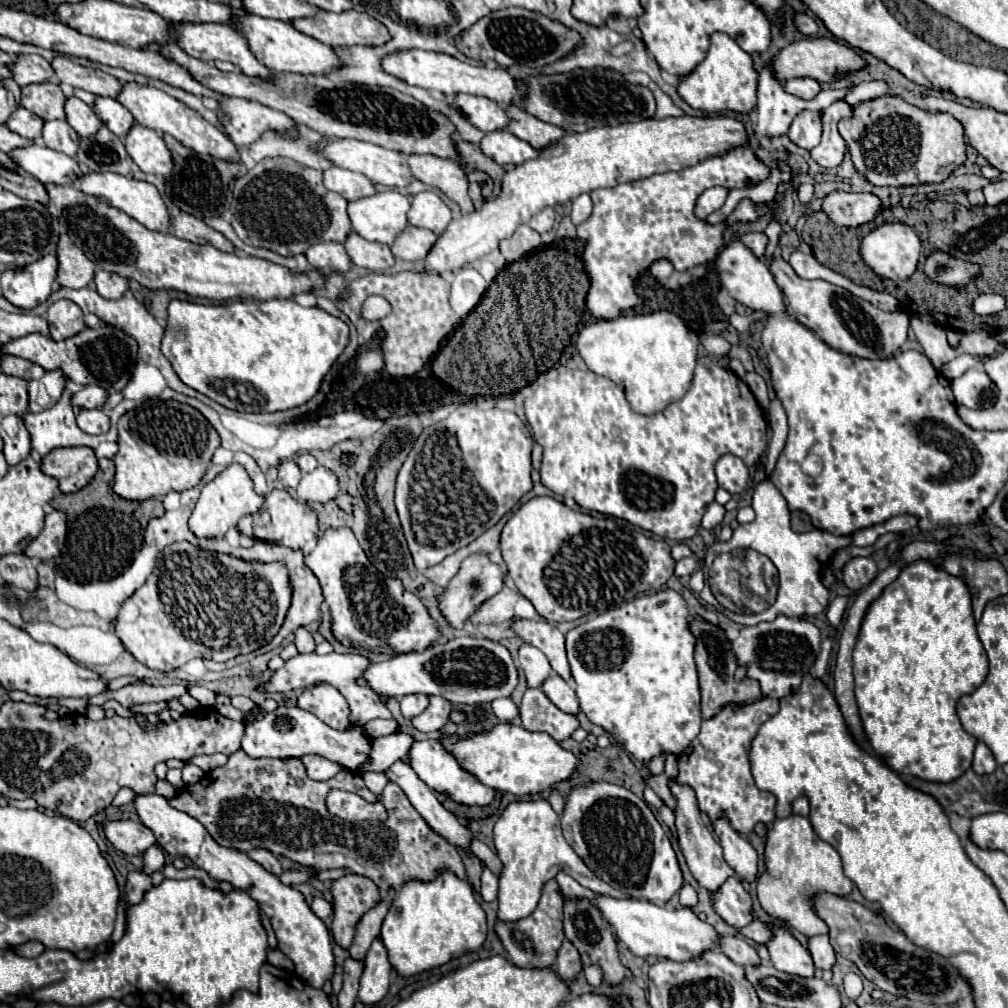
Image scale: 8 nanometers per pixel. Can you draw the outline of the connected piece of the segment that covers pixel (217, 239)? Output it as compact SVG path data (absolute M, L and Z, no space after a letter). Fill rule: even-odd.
M178 214L172 216L170 220L170 232L178 238L184 238L188 242L196 242L196 244L210 244L222 252L234 252L234 246L230 242L226 242L226 238L222 238L222 234L218 234L214 228L206 226L204 220L192 216L192 214Z

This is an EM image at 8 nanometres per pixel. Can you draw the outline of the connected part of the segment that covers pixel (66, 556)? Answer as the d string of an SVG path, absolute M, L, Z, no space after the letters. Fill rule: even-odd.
M104 462L106 464L100 464L98 474L92 478L92 482L80 492L58 492L56 498L50 502L52 508L68 516L66 548L62 554L62 564L58 568L66 578L76 582L98 582L120 576L134 562L134 554L142 548L148 522L164 514L164 506L156 498L132 502L110 492L114 482L114 462Z

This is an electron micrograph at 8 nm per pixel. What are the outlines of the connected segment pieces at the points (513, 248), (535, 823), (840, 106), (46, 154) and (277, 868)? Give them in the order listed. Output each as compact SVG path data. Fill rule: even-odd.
M522 224L510 238L500 242L500 252L506 258L506 262L516 262L518 258L526 256L530 250L536 250L542 246L540 234L534 232L528 224Z
M544 798L510 802L502 810L500 820L494 824L494 844L504 864L498 892L498 918L506 922L514 922L518 918L524 918L526 914L532 914L534 906L538 906L542 884L556 878L560 870L576 870L576 882L596 894L610 898L632 898L596 878L596 874L578 858L578 854L562 836L558 814Z
M838 100L826 110L822 110L822 140L816 148L810 150L810 156L824 168L836 168L838 164L842 164L848 150L844 138L836 130L838 120L844 116L852 116L852 106L844 100Z
M44 144L14 148L8 152L8 156L18 168L26 170L44 184L72 184L72 180L82 174L82 168L76 164L74 158L58 150L50 150Z
M252 850L248 856L250 856L256 864L260 864L264 870L268 870L270 874L274 874L274 876L280 876L280 874L282 874L282 866L280 866L278 858L276 858L274 854L270 854L268 850Z

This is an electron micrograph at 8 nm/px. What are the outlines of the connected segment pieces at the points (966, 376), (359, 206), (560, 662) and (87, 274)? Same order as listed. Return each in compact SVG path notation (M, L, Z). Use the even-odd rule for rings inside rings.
M970 368L960 378L950 382L956 404L962 404L972 410L990 408L998 398L998 388L990 382L988 374L982 368Z
M386 190L348 202L348 216L364 240L390 244L408 226L408 208L410 200L404 194Z
M520 620L520 622L514 622L512 628L522 638L522 642L532 644L546 654L556 674L560 674L566 682L572 680L570 666L566 660L566 650L564 650L564 634L556 626L550 626L548 622Z
M68 234L60 236L58 250L58 284L66 288L84 288L94 278L94 262L90 262L78 246L72 244Z

